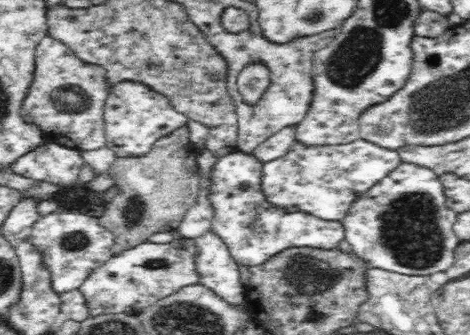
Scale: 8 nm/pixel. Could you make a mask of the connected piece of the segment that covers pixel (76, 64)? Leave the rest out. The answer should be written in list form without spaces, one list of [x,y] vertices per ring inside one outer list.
[[[48,34],[36,48],[36,73],[24,100],[25,118],[41,131],[45,141],[83,152],[97,150],[106,146],[103,108],[108,89],[105,69],[79,60],[64,42]]]

